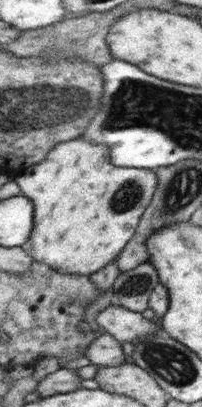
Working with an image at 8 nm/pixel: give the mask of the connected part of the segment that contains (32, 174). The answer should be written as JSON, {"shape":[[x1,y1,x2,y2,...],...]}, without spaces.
{"shape":[[76,138,56,144,56,147,51,149,49,156,44,161,31,166,23,173,17,174,16,182,21,187,23,196,30,198,35,205,35,229,30,239,33,246,33,259,44,262,47,266,51,266,63,274,82,274,87,276,91,276,93,273,105,268,111,261,114,261,122,253,122,249,127,247,130,240,136,237,137,229,142,221,142,215,144,215,144,211,148,209,148,205,154,200,156,191,159,188,159,179,156,172,154,173,150,169,121,168,112,161,111,149,107,145,97,144,86,138]]}

